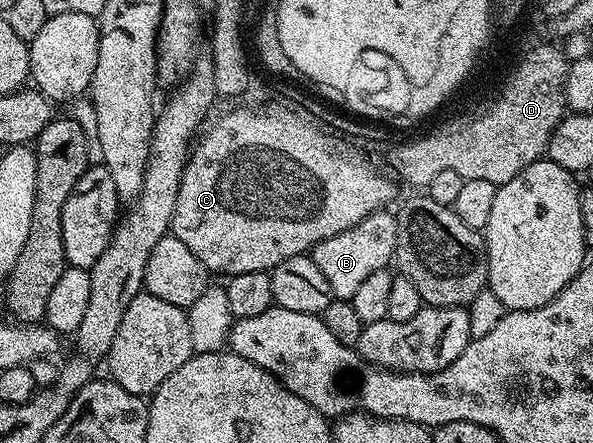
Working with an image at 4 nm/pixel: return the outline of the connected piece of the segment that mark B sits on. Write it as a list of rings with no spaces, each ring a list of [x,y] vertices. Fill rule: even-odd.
[[[378,210],[355,226],[326,240],[320,240],[311,249],[311,255],[323,278],[331,282],[334,297],[339,300],[352,300],[355,290],[359,290],[359,286],[370,274],[375,274],[375,270],[386,267],[394,259],[396,250],[397,217],[392,211],[389,213],[389,210]]]

